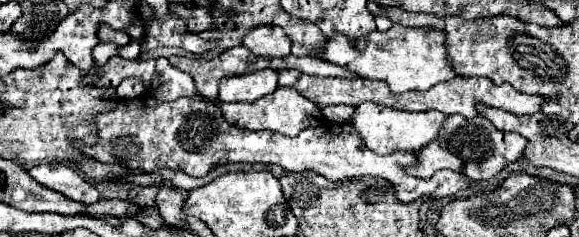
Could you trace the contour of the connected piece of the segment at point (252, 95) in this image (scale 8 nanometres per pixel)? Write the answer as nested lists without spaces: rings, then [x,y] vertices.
[[[262,69],[246,75],[224,77],[218,85],[218,99],[226,103],[246,103],[256,101],[278,87],[278,73],[274,69]]]

